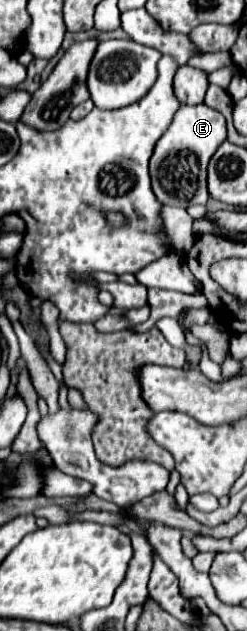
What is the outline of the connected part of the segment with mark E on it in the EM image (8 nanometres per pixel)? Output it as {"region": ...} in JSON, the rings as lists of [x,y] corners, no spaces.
{"region":[[[182,106],[174,116],[174,122],[166,130],[166,134],[158,140],[158,146],[150,158],[150,176],[152,190],[160,204],[188,208],[192,204],[206,206],[210,200],[206,188],[206,168],[218,146],[226,140],[226,118],[206,106]]]}

